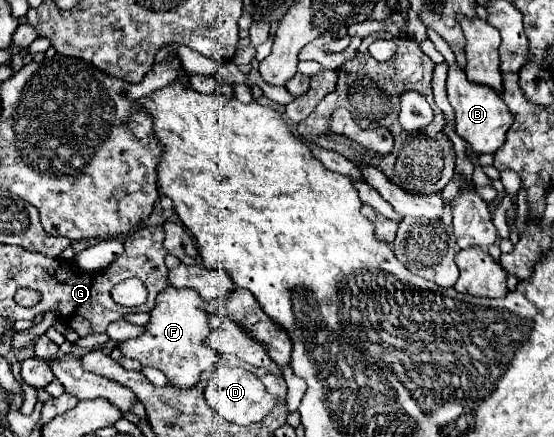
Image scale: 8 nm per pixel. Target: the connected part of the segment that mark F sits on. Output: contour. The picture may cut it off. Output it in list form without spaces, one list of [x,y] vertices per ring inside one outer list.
[[[166,287],[156,297],[156,307],[152,309],[152,319],[146,325],[148,331],[136,339],[122,341],[120,351],[140,361],[142,365],[160,369],[172,385],[178,387],[194,387],[200,379],[202,371],[208,371],[216,363],[216,351],[208,349],[202,339],[210,333],[208,313],[204,309],[204,301],[194,289],[176,289]]]

